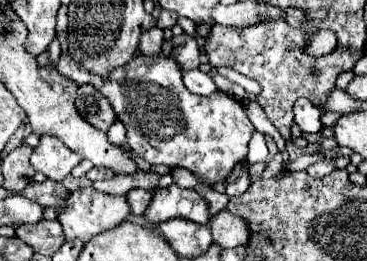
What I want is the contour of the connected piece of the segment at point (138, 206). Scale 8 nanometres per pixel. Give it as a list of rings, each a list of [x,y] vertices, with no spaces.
[[[130,190],[130,192],[126,194],[128,206],[130,206],[132,214],[136,214],[136,216],[140,216],[140,214],[146,210],[150,198],[152,198],[152,192],[148,192],[148,190]]]

